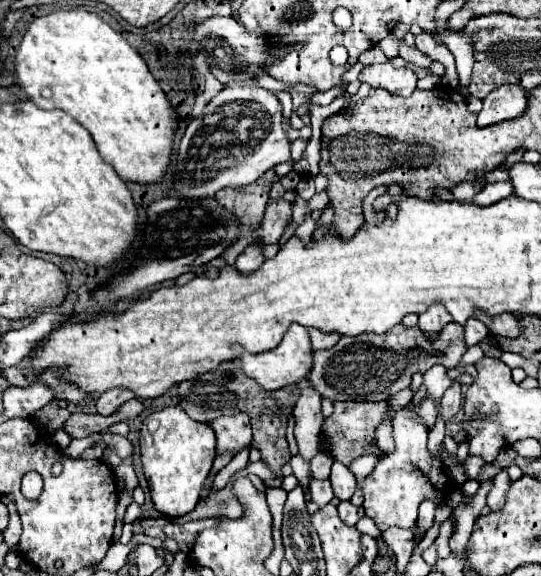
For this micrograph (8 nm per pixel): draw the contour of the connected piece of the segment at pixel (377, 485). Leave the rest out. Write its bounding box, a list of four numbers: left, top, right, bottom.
[361,409,455,532]

